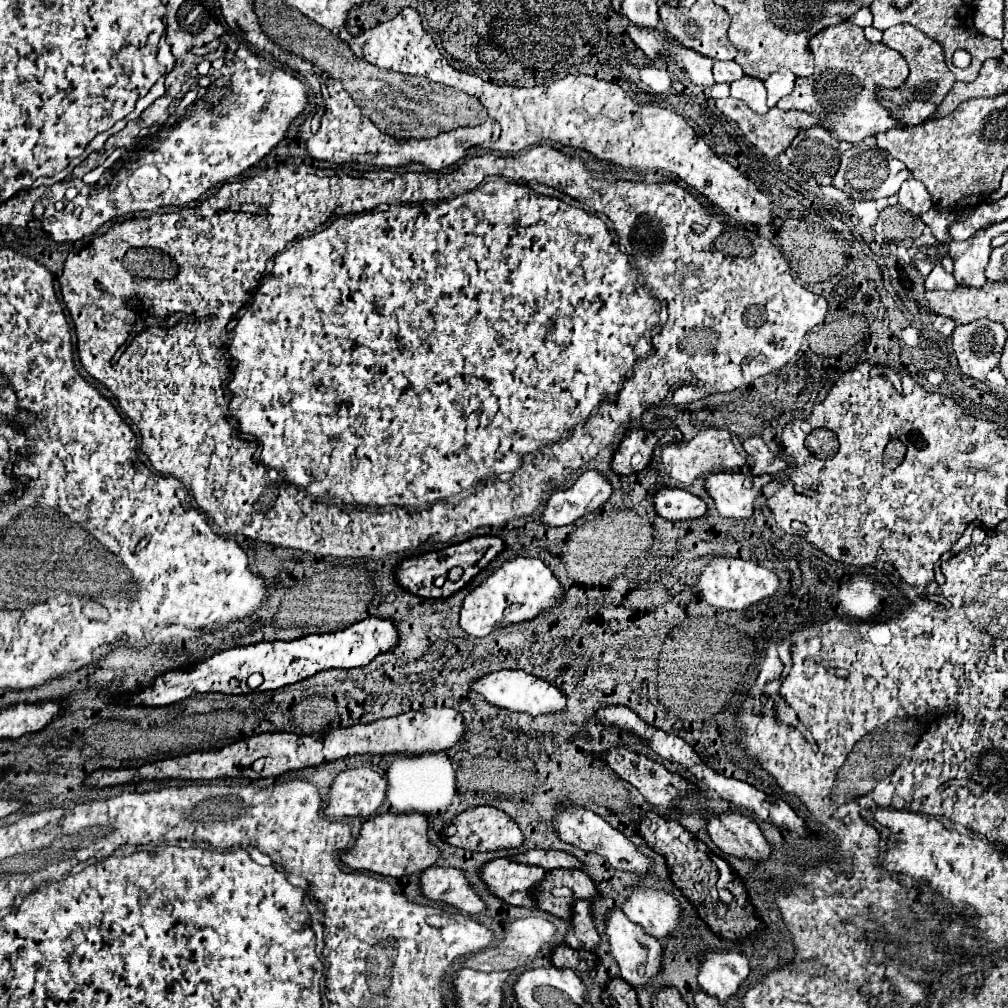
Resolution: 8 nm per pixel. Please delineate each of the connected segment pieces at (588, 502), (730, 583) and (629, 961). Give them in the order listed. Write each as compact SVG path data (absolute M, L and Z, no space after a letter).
M588 470L576 480L574 486L554 492L548 498L540 522L552 528L572 524L580 516L598 510L610 498L610 494L610 482L600 472Z
M714 556L712 562L706 564L706 568L700 572L696 580L696 590L700 596L714 608L724 608L724 610L744 610L762 598L772 596L778 590L780 580L776 578L774 572L754 564L746 562L742 558L732 558L732 556Z
M612 908L606 914L606 930L604 930L604 934L610 940L610 954L620 966L620 976L628 984L642 986L642 984L648 982L648 978L658 976L660 966L662 966L662 944L656 938L648 936L640 928L640 924L634 924L632 920L628 920L620 908Z

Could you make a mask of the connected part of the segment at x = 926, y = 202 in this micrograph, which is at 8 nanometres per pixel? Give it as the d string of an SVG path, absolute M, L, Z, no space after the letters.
M914 178L906 180L900 186L898 196L900 196L900 204L904 208L908 208L910 212L914 212L914 214L924 214L924 212L928 212L932 208L932 198L930 198L928 190L924 188L922 182L918 182Z

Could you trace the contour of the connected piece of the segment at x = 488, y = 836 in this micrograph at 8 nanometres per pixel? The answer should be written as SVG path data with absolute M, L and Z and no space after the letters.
M492 806L468 808L452 818L450 824L456 826L456 832L446 836L444 842L472 852L516 848L524 842L520 828L502 810Z

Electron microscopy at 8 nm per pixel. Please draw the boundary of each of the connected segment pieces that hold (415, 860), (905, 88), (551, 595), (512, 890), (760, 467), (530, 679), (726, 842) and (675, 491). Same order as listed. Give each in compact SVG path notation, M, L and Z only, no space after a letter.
M378 814L366 820L360 828L356 844L340 856L340 860L352 870L368 870L380 876L402 878L414 872L422 872L428 866L434 866L440 854L434 852L428 836L426 816L416 814Z
M908 24L892 26L890 30L886 30L882 44L886 44L888 48L892 48L904 56L904 60L910 66L910 74L900 88L886 88L886 90L878 88L876 90L878 100L890 112L890 116L896 118L898 122L902 122L906 126L918 126L936 112L936 108L940 106L940 102L944 100L944 96L948 94L948 90L956 82L956 78L944 64L942 48L936 46L934 40L928 40L928 36L924 36L922 32L916 32L916 28L912 28Z
M514 558L504 562L480 586L470 590L460 608L460 626L472 636L488 636L496 626L520 623L536 618L542 610L562 600L562 584L538 558Z
M496 858L486 862L480 872L478 872L480 880L488 886L488 890L498 896L502 902L510 904L510 906L524 906L524 908L536 908L532 906L532 888L540 884L540 880L544 878L544 868L540 866L528 866L528 864L520 864L520 862L512 862L508 858Z
M750 438L750 442L744 442L744 450L754 458L754 464L750 468L752 474L776 474L788 468L788 464L776 458L760 438Z
M500 670L500 672L488 674L480 680L476 680L472 684L472 690L482 694L490 704L494 704L498 708L508 708L514 712L526 712L532 716L554 714L554 712L562 712L566 708L566 696L562 690L558 690L556 686L548 684L546 680L540 680L540 678L526 674L522 670Z
M740 810L724 814L708 814L706 830L712 842L732 856L748 856L750 860L766 860L770 856L770 846L762 836L758 824L744 816Z
M662 488L654 492L654 510L658 516L678 522L692 520L706 514L706 504L698 496L682 488Z

